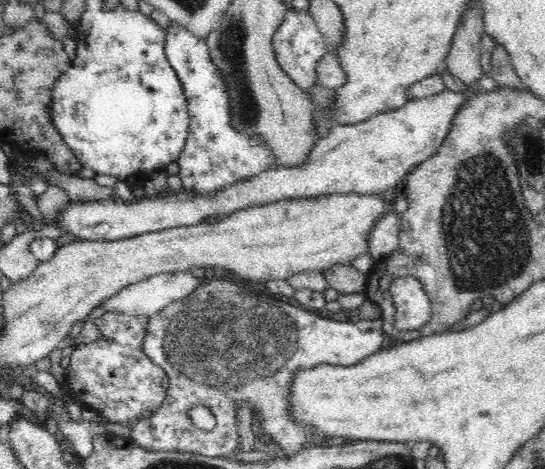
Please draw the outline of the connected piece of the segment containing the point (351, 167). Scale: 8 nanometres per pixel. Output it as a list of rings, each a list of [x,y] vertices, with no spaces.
[[[485,74],[473,84],[466,86],[466,93],[457,93],[445,88],[441,94],[429,96],[429,98],[415,98],[408,100],[407,104],[402,105],[394,111],[374,114],[371,118],[355,124],[345,125],[335,123],[326,137],[320,138],[313,150],[309,153],[307,160],[297,168],[282,168],[262,172],[258,176],[252,177],[247,181],[235,184],[222,190],[215,197],[203,197],[195,193],[167,192],[166,197],[154,198],[149,196],[140,201],[133,200],[131,203],[124,203],[121,200],[103,200],[93,202],[75,203],[69,202],[63,212],[57,216],[55,226],[65,229],[67,234],[80,239],[89,241],[117,241],[120,239],[139,236],[139,234],[158,232],[179,226],[191,226],[207,219],[226,218],[235,212],[247,210],[247,208],[269,205],[281,200],[293,200],[293,198],[313,198],[315,196],[325,196],[329,194],[381,194],[395,187],[399,182],[405,180],[411,170],[420,162],[427,160],[432,154],[439,150],[443,139],[449,132],[451,121],[455,118],[463,103],[473,97],[479,91],[497,90],[500,84]]]

